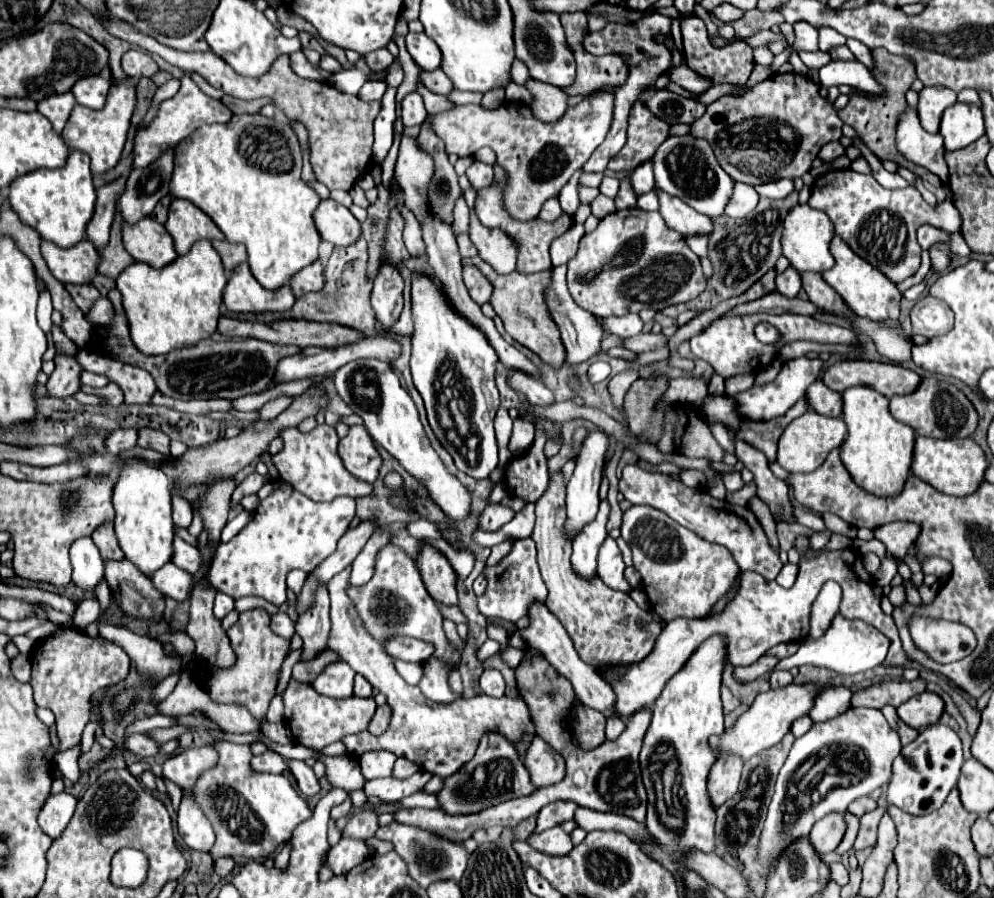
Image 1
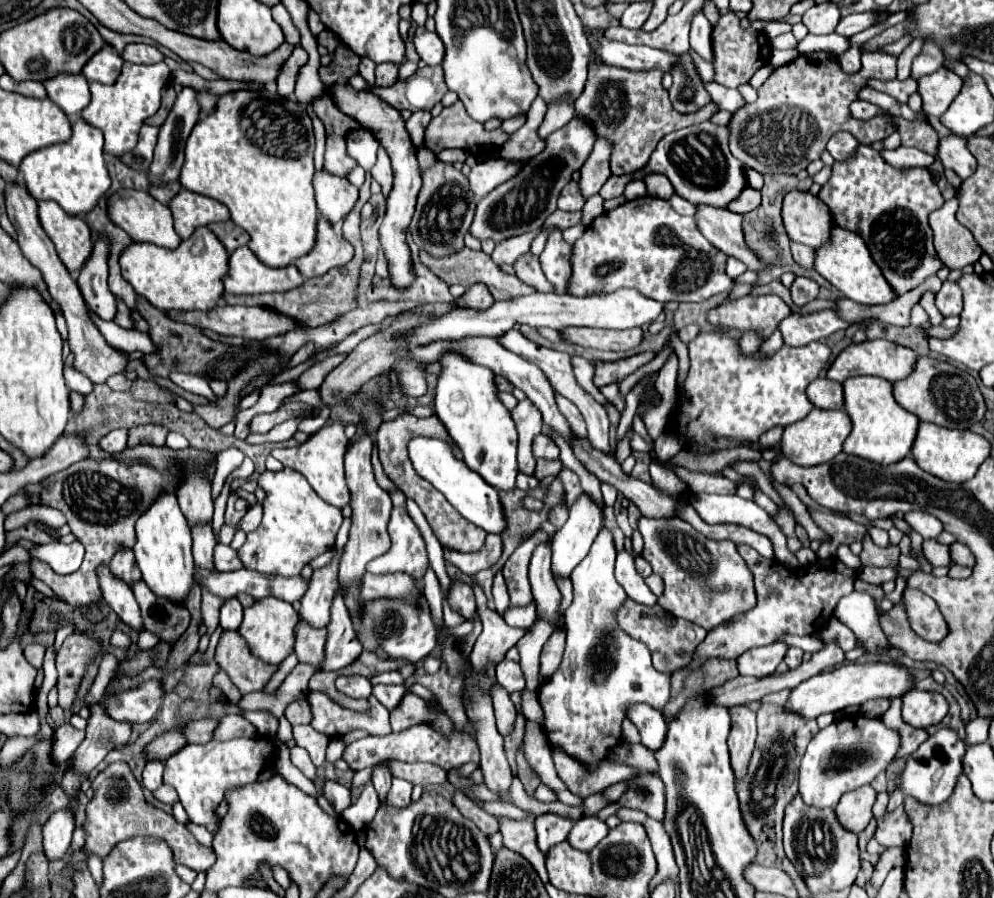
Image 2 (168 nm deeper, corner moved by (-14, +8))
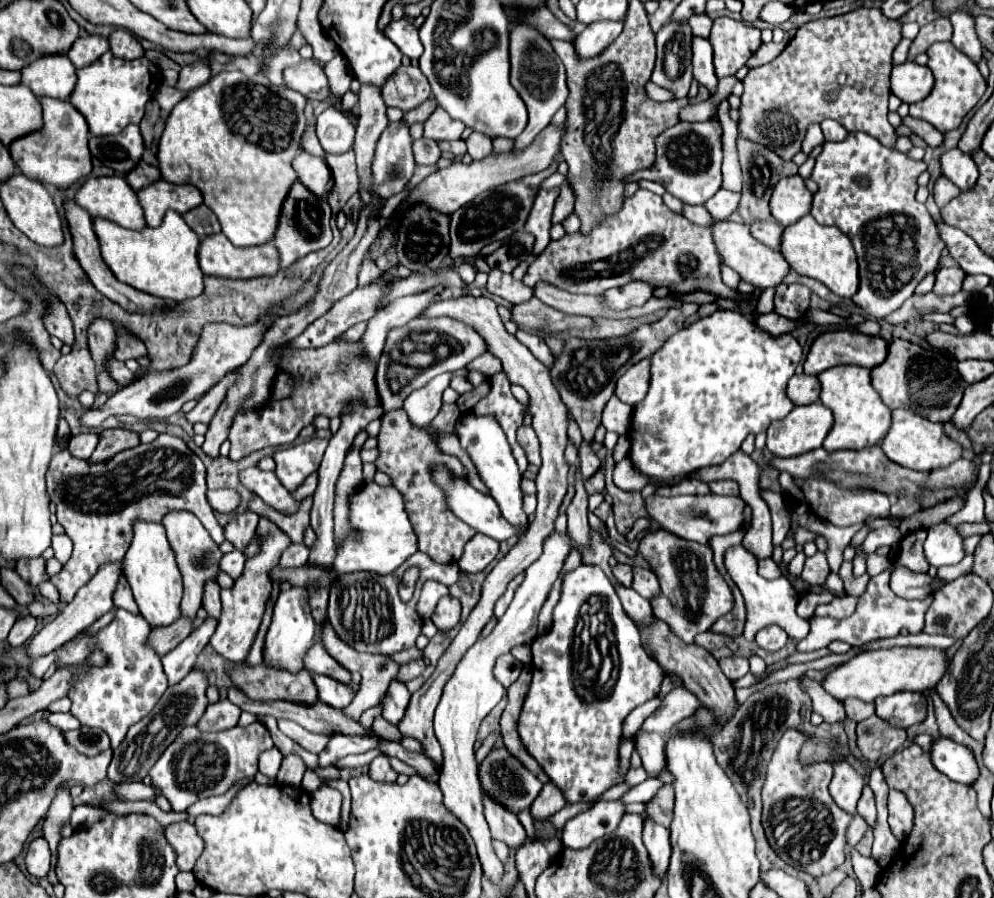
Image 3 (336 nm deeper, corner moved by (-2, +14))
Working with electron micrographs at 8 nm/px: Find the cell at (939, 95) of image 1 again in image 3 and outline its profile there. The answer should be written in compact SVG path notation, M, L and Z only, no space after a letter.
M915 62L895 64L891 70L891 92L905 104L923 100L933 88L933 76L927 66Z

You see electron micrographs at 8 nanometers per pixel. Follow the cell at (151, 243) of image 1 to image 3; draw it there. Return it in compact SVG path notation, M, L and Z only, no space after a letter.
M87 178L75 194L75 202L83 206L93 218L107 218L123 228L145 228L143 210L137 194L125 182L125 178Z

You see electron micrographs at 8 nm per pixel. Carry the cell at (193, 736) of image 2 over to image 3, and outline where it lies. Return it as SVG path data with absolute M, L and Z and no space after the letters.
M219 700L217 704L209 704L203 718L199 720L199 730L203 732L219 732L237 726L241 710L229 700Z

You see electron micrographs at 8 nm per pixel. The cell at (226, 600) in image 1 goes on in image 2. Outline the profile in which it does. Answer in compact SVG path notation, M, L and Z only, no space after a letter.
M229 598L225 600L225 604L221 606L221 620L219 626L225 630L237 630L243 618L243 606L237 598Z

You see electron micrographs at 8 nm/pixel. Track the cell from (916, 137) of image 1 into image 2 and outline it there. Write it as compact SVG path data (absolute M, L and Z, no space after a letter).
M951 134L951 136L943 136L939 138L939 146L937 146L937 156L943 162L945 168L951 168L953 172L959 174L959 178L969 178L975 172L975 158L971 156L971 152L967 150L967 140Z

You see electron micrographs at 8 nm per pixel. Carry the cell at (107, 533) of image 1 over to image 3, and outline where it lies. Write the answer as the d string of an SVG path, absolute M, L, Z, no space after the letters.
M121 580L121 582L117 584L117 590L115 590L115 594L113 594L113 602L115 602L117 608L125 608L125 610L131 612L131 614L139 614L137 604L135 604L133 594L131 594L131 588L129 588L129 584L127 584L125 580Z

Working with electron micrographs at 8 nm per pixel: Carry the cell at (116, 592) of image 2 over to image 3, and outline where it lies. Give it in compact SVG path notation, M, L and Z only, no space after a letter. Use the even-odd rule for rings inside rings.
M117 608L117 616L109 626L97 630L95 634L87 634L83 630L57 650L57 670L67 666L77 670L67 692L67 698L71 700L71 714L83 726L103 730L111 738L111 748L117 748L123 742L129 726L151 714L153 706L169 688L161 658L151 646L147 646L149 632L151 628L141 616L133 616L131 612ZM95 650L107 656L103 666L89 664L89 656Z

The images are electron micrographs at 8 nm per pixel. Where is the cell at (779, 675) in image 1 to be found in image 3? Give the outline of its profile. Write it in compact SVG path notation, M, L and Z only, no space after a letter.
M767 626L767 628L761 628L761 630L757 632L755 640L757 640L757 644L759 644L761 648L775 652L775 650L779 650L779 648L785 646L787 634L785 634L783 628L779 628L779 626Z

